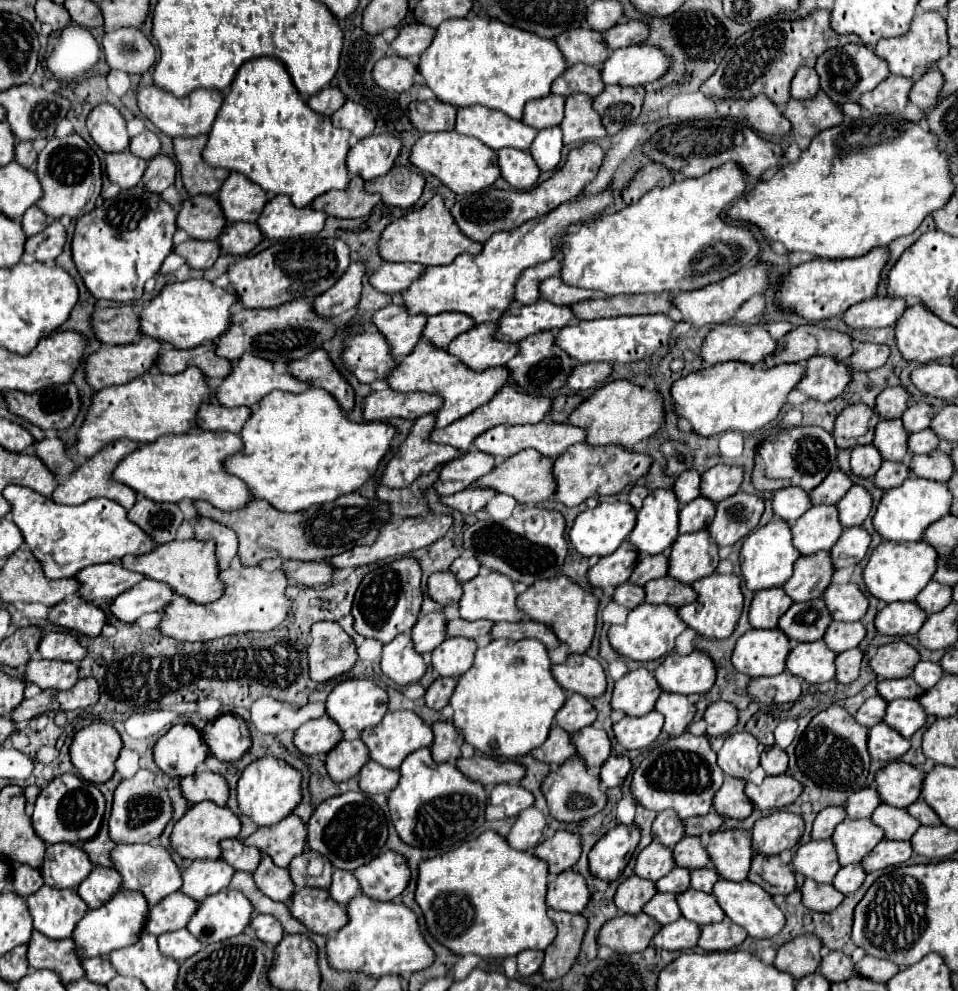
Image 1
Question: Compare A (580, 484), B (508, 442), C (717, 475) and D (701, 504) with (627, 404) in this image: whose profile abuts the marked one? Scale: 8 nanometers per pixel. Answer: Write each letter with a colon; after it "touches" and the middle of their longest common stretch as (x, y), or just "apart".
A: touches (609, 444)
B: touches (581, 428)
C: apart
D: apart

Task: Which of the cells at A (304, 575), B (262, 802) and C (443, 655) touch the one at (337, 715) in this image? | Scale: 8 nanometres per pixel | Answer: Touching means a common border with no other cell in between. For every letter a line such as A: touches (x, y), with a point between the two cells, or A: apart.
A: apart
B: apart
C: apart

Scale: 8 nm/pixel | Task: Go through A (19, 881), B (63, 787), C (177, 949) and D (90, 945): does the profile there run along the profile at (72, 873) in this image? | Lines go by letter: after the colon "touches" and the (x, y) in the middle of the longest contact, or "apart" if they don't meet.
A: touches (41, 876)
B: touches (65, 842)
C: apart
D: apart

